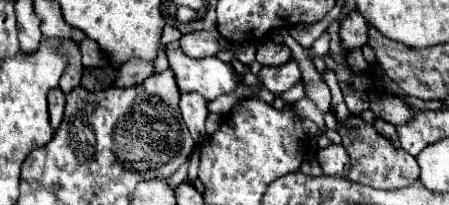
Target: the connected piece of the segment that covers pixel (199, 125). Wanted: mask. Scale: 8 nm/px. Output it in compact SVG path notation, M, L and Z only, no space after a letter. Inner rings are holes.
M185 93L185 95L181 95L179 107L181 107L181 115L183 115L183 121L185 121L191 137L199 145L207 137L207 133L205 133L207 101L199 93Z

